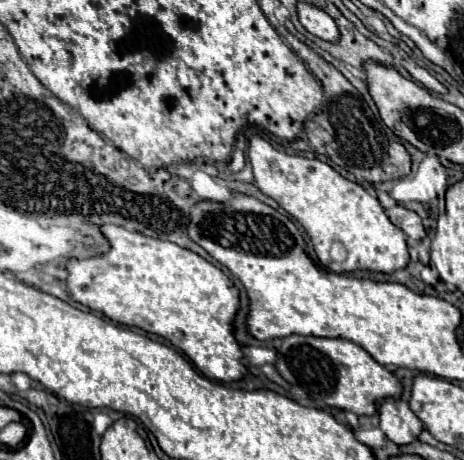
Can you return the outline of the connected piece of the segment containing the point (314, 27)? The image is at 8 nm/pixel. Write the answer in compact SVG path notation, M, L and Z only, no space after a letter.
M296 4L296 12L298 12L298 20L300 24L314 36L328 40L328 42L336 42L338 40L338 26L336 22L320 8L312 6L312 4Z

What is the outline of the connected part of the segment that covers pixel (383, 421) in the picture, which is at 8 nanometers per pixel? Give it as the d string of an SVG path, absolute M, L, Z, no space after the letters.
M394 398L384 400L380 404L378 416L380 416L380 428L396 444L410 444L424 430L424 424L416 418L408 402L404 400Z

